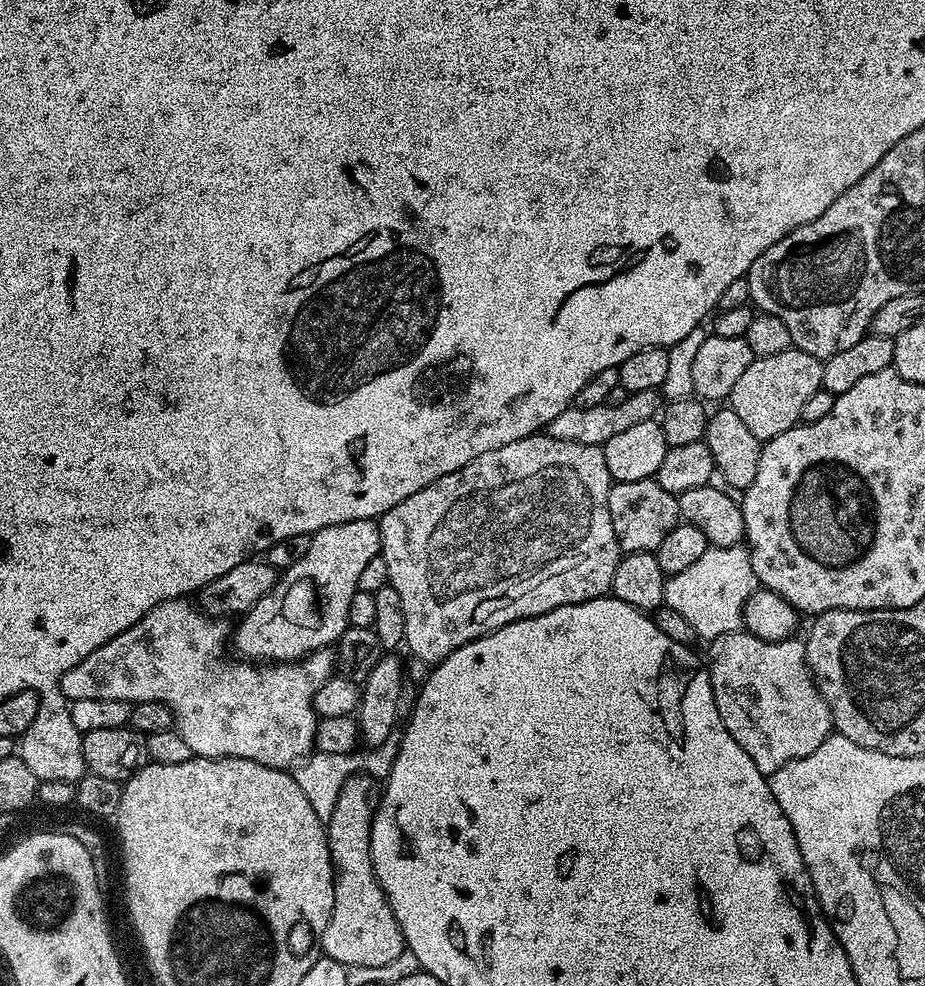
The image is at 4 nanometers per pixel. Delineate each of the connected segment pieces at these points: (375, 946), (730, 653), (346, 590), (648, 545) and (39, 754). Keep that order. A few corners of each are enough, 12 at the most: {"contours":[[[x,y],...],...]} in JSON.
{"contours":[[[340,785],[326,821],[327,959],[386,966],[406,950],[374,874],[381,785]],[[804,640],[707,645],[730,738],[769,778],[834,732]],[[376,520],[311,533],[230,636],[249,662],[335,645]],[[655,478],[613,483],[621,553],[655,552],[681,523],[677,493]],[[59,684],[39,688],[38,714],[18,738],[37,781],[86,774],[82,734]]]}

